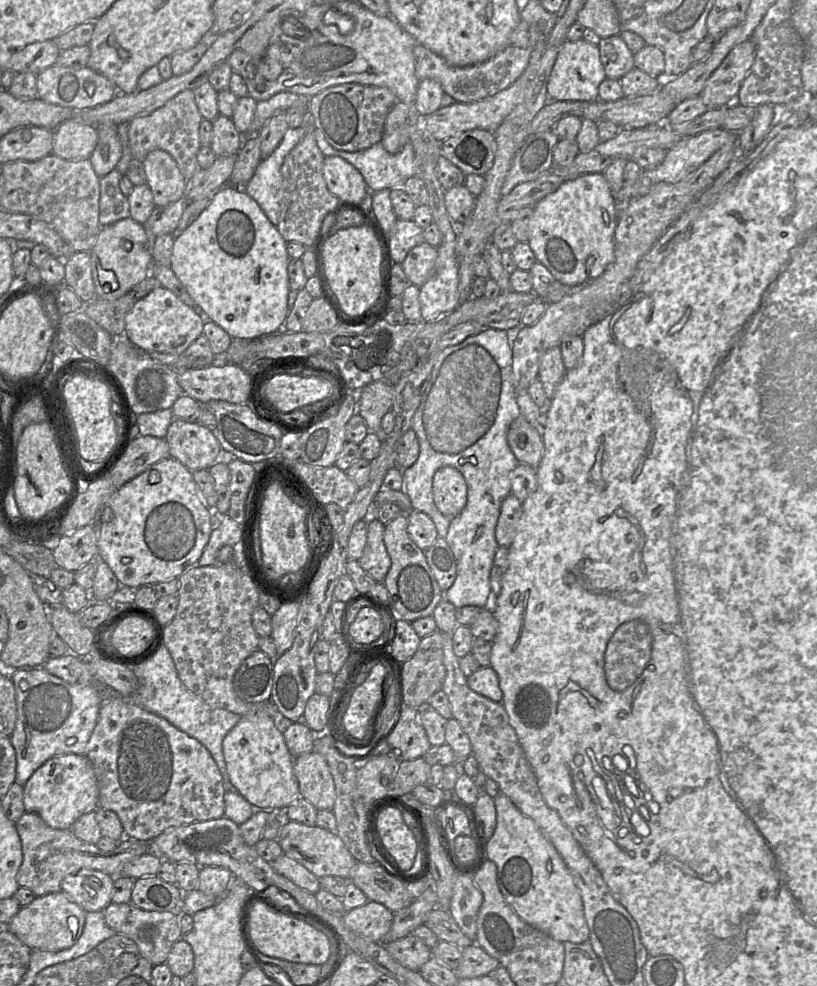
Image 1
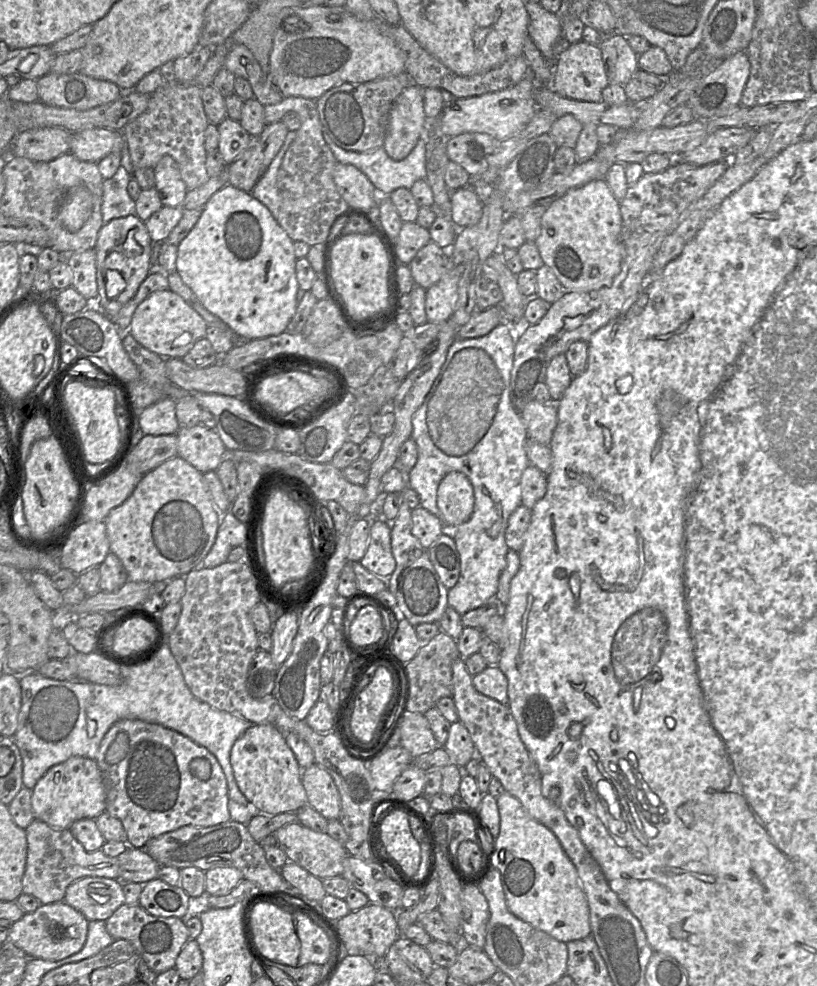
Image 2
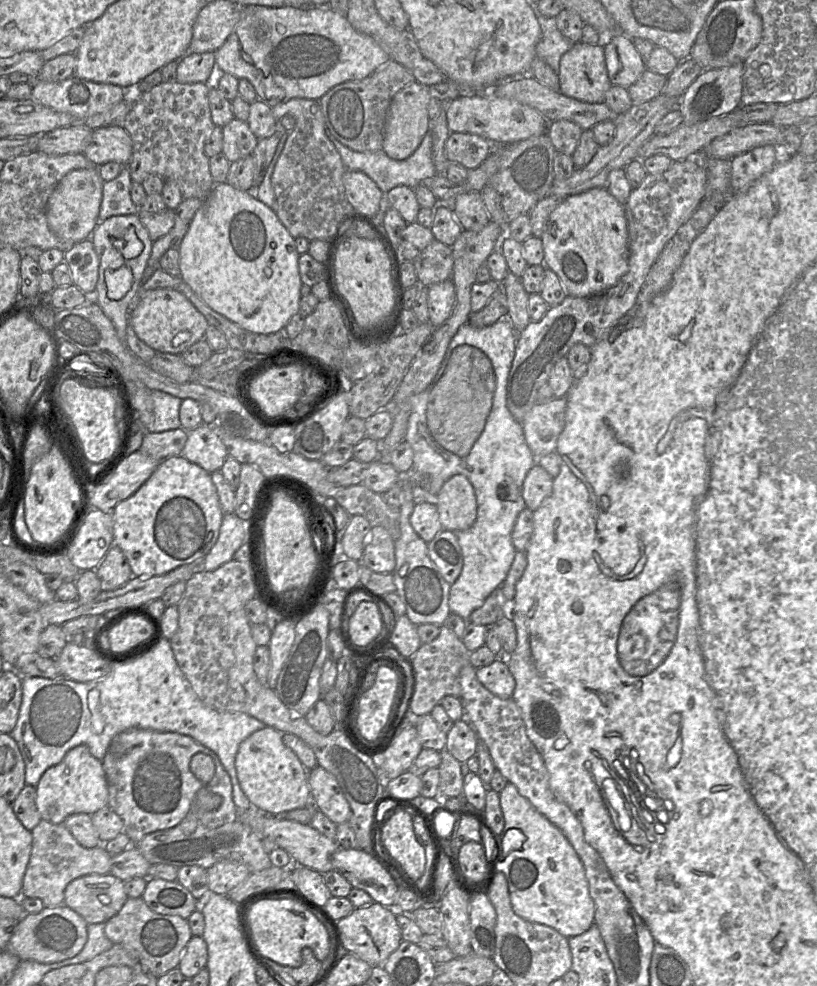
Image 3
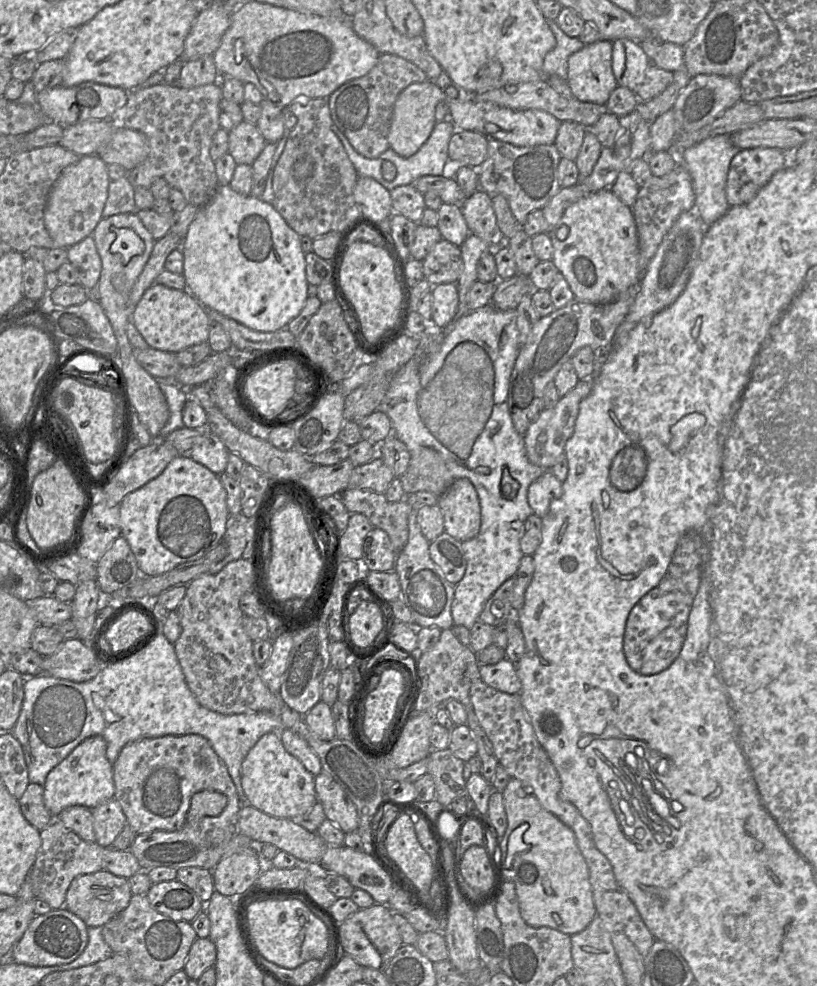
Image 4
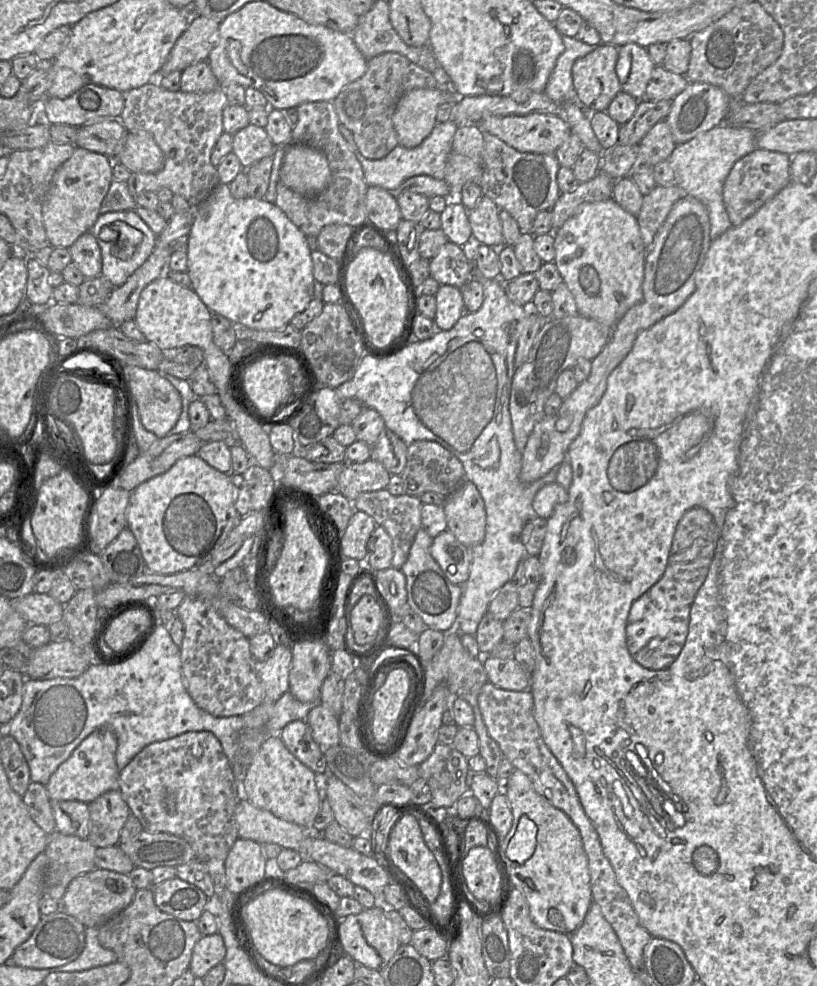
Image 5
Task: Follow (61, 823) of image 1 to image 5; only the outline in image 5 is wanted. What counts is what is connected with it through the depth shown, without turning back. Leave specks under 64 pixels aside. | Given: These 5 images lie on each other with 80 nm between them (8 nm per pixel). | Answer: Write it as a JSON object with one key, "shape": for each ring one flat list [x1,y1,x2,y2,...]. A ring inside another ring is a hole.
{"shape":[[99,728,92,732,51,775,46,785,50,799,90,803,109,790,119,790,117,746,117,736,111,728]]}

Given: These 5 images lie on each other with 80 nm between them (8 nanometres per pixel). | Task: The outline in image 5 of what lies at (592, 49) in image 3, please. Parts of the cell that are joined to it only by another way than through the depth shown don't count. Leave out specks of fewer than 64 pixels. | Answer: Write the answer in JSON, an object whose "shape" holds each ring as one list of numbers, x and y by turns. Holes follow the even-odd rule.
{"shape":[[601,43,587,55,578,58,572,66,573,85,579,98,597,112,607,111,611,101,622,90,615,70,617,59,618,47]]}

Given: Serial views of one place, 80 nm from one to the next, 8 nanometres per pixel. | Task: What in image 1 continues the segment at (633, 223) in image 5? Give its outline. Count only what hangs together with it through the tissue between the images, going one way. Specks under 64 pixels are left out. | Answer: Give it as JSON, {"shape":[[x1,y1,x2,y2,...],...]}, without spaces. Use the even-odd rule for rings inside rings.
{"shape":[[603,173,582,174,560,185,533,208,528,244,538,262,568,286,596,279,615,260,614,232,618,212,613,191]]}

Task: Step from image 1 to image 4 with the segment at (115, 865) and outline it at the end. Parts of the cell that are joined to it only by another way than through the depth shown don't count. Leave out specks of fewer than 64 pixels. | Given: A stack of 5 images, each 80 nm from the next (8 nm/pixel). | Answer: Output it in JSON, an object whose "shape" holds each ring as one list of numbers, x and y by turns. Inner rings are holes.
{"shape":[[53,818,52,822,40,831,40,837,41,846,28,874,28,880,36,899,46,901,52,909,59,909,65,905,66,893,73,879,104,869,105,848,96,841,82,840,57,818]]}

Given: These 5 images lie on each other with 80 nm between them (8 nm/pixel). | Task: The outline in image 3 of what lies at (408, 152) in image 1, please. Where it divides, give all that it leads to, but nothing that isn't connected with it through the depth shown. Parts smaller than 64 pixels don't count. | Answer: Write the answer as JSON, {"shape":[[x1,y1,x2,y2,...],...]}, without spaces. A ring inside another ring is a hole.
{"shape":[[327,130,326,134,329,140,334,144,339,152,342,162,346,169,365,173,371,178,380,190,386,195,391,189,397,186,407,186,415,189,426,178,433,177,437,174,432,160,432,136,428,132,423,138,415,152,405,160,394,160,387,156,383,149,375,152,357,152,339,141,337,141]]}

